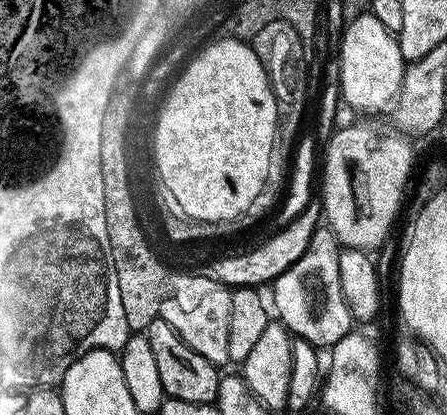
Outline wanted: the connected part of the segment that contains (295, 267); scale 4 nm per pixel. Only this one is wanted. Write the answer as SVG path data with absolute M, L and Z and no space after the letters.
M322 224L311 236L307 252L303 252L303 256L299 256L299 260L295 260L287 272L271 283L272 309L275 314L277 309L276 317L289 329L294 339L310 342L318 348L332 348L354 329L355 319L347 308L347 300L343 300L343 284L339 284L339 256L342 249L335 232Z

